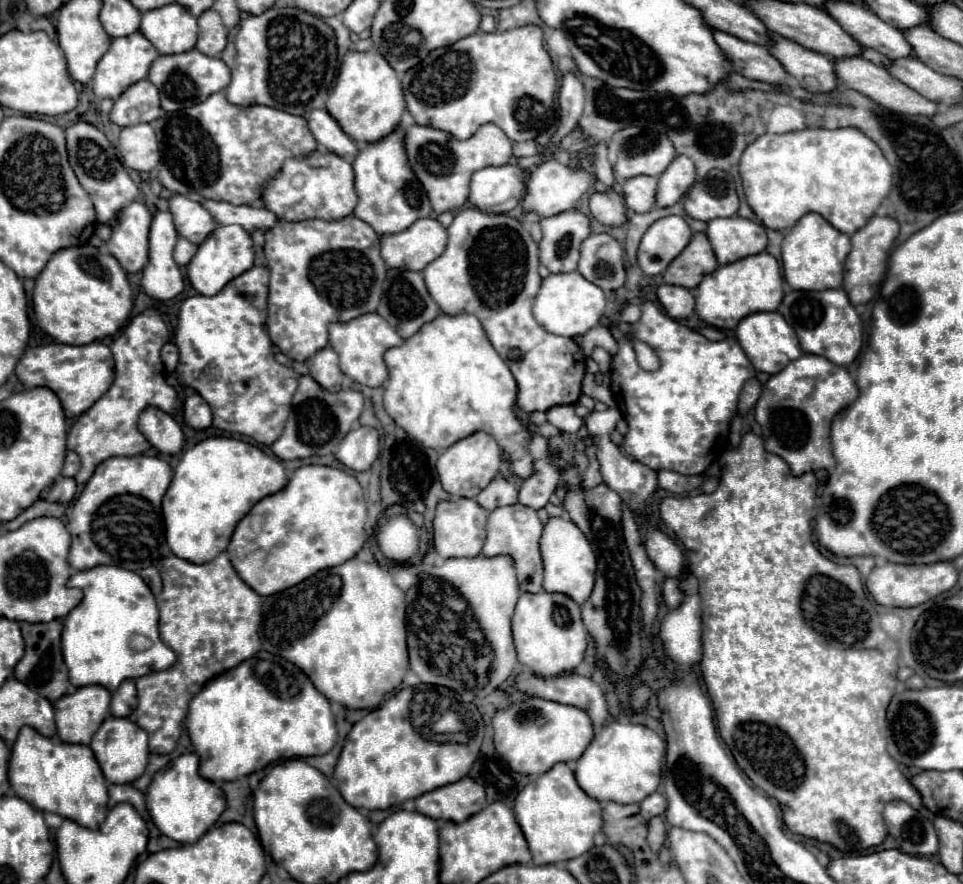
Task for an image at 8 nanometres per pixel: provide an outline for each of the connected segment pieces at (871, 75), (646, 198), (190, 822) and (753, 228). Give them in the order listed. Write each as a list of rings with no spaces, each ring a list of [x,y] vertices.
[[[843,56],[843,58],[835,58],[835,76],[841,84],[869,96],[871,100],[879,102],[881,106],[887,106],[889,110],[899,110],[901,114],[935,114],[935,102],[927,100],[927,98],[919,98],[919,94],[915,94],[915,90],[907,90],[907,86],[903,86],[901,82],[895,82],[895,78],[891,78],[887,74],[885,68],[861,58],[861,56]]]
[[[633,176],[621,184],[625,206],[633,212],[649,212],[655,206],[655,190],[657,178],[655,176]]]
[[[183,754],[153,776],[153,782],[147,790],[147,808],[155,826],[165,836],[179,844],[191,844],[197,842],[217,822],[225,810],[225,794],[215,782],[199,776],[197,754]]]
[[[741,216],[715,218],[707,224],[705,234],[719,264],[735,262],[735,258],[745,258],[747,254],[759,254],[767,246],[765,228]]]

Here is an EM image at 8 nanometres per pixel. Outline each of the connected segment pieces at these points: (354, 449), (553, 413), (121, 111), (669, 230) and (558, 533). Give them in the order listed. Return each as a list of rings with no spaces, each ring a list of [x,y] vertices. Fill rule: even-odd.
[[[371,426],[353,428],[339,444],[335,456],[355,472],[369,470],[379,456],[379,432]]]
[[[553,406],[547,410],[547,420],[561,432],[577,432],[581,428],[581,418],[573,412],[573,406]]]
[[[139,80],[131,84],[113,104],[109,116],[117,126],[133,126],[141,122],[153,122],[159,118],[159,92],[149,80]]]
[[[665,216],[653,222],[641,238],[641,258],[637,250],[637,264],[647,276],[661,274],[679,250],[691,240],[691,228],[681,216]]]
[[[549,516],[543,526],[539,546],[545,566],[543,588],[547,592],[567,594],[575,598],[575,602],[583,604],[587,600],[587,594],[591,594],[591,586],[595,584],[595,554],[583,532],[567,516]]]

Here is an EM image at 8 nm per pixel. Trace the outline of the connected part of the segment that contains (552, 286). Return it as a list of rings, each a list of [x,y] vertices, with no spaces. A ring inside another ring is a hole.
[[[579,272],[571,274],[551,274],[543,280],[541,290],[533,304],[535,320],[551,334],[559,336],[577,336],[595,328],[605,312],[605,294],[593,282],[587,282]]]

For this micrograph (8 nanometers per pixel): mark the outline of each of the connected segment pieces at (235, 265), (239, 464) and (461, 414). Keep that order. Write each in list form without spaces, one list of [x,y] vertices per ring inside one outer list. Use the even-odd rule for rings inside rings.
[[[237,224],[231,226],[217,226],[201,244],[197,254],[187,264],[187,278],[199,294],[217,294],[235,274],[243,274],[243,270],[249,270],[253,266],[255,256],[255,244],[251,240],[251,234]]]
[[[229,436],[201,440],[183,452],[163,498],[166,543],[175,556],[193,564],[205,564],[227,548],[235,526],[253,504],[279,492],[285,484],[283,464],[261,448]]]
[[[439,314],[401,346],[389,348],[385,364],[389,368],[385,410],[411,438],[423,442],[423,446],[445,450],[471,430],[487,430],[509,452],[513,474],[523,480],[533,474],[533,458],[527,448],[533,434],[513,414],[517,382],[473,314]]]

